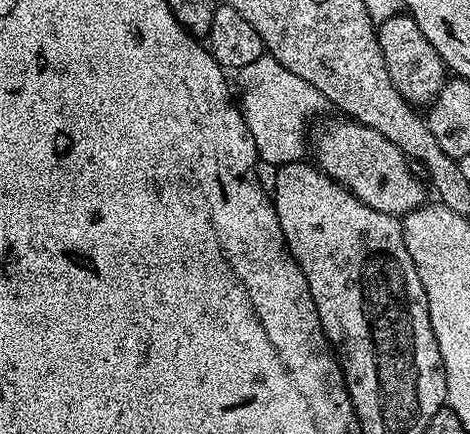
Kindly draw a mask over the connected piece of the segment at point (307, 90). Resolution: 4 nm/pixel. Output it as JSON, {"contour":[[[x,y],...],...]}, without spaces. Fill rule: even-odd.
{"contour":[[[268,54],[256,58],[256,62],[249,66],[237,69],[236,76],[237,91],[238,88],[242,91],[240,111],[252,134],[259,161],[263,165],[277,166],[303,159],[308,152],[308,132],[305,128],[311,127],[310,119],[313,116],[320,115],[328,108],[324,94],[320,94],[316,86],[308,86],[304,78],[296,78],[296,74],[284,70],[284,66]]]}

